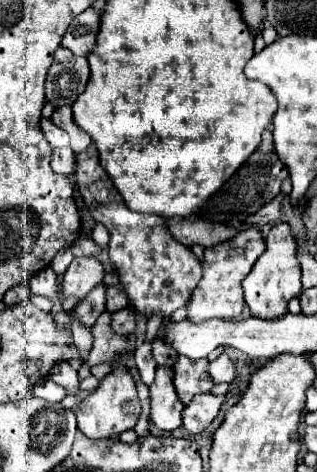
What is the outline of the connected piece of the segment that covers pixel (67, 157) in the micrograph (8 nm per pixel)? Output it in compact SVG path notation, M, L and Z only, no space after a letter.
M57 148L57 150L53 150L51 168L57 174L71 176L71 174L75 174L75 160L77 160L77 156L71 148Z

